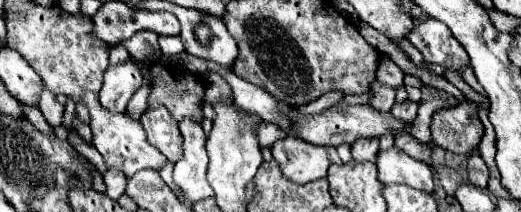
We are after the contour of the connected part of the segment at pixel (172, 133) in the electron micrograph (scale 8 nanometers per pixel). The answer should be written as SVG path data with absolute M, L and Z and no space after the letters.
M166 106L146 110L142 114L142 126L146 130L148 142L156 146L170 162L180 160L182 156L182 136L178 124L170 116Z

